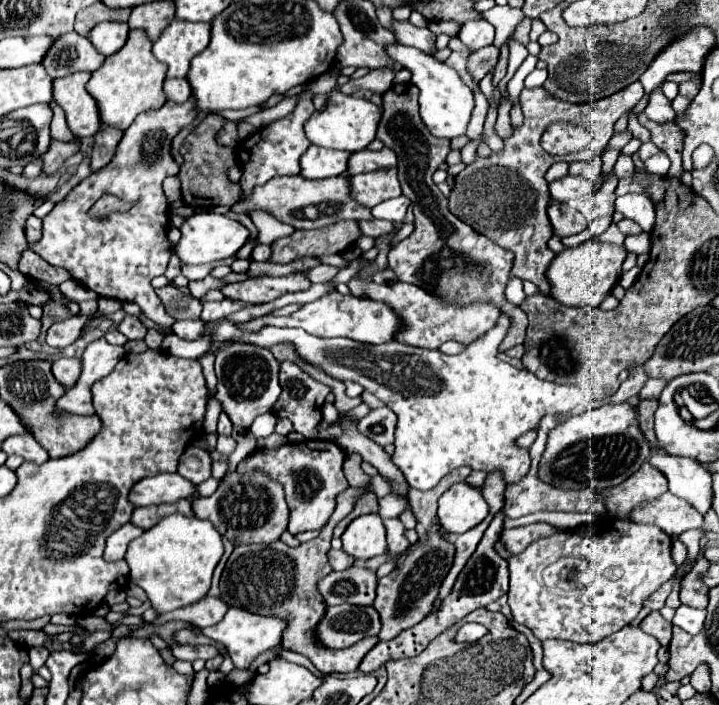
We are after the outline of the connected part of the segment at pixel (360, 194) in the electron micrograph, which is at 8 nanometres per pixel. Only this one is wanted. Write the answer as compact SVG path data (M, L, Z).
M379 169L351 177L351 197L365 207L375 207L397 195L401 195L397 169Z

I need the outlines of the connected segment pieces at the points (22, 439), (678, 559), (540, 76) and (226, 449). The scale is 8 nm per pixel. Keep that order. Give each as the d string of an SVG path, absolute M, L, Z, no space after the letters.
M17 435L17 437L7 437L1 447L7 455L21 455L25 461L33 463L43 463L47 461L47 451L31 437L31 435Z
M673 539L673 547L671 547L671 555L673 555L673 563L679 567L683 561L685 561L685 555L687 555L687 549L681 541Z
M535 69L525 77L525 87L541 87L545 83L545 79L547 79L547 69L543 69L543 71Z
M217 435L217 451L219 453L225 453L225 455L231 455L235 449L235 439L233 437L227 437L227 435Z

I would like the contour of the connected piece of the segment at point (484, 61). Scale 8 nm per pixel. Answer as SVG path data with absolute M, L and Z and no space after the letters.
M485 47L481 51L475 51L469 59L469 71L471 75L481 81L495 65L497 65L497 57L499 57L499 49L497 47Z

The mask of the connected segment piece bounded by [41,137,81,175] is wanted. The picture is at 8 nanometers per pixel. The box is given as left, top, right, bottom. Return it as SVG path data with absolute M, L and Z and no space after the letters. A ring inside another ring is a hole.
M75 137L73 141L53 141L51 147L47 149L47 153L41 157L43 159L43 171L53 175L67 157L75 155L79 151L79 145L81 145L81 139Z

